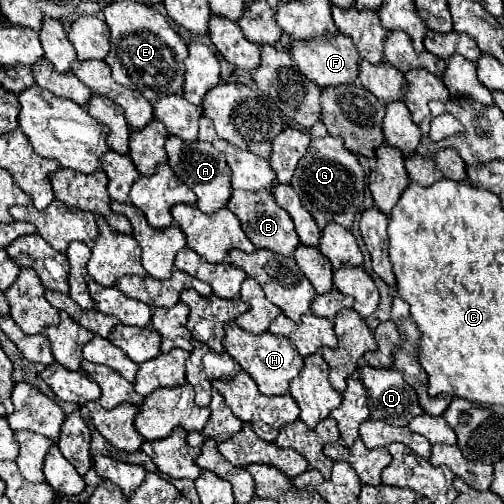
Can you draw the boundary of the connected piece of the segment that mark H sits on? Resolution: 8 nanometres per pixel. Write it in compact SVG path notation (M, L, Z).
M228 323L228 327L224 327L224 331L226 331L226 337L224 337L226 351L256 381L260 393L264 393L264 395L286 395L288 383L300 373L302 363L304 363L304 359L294 349L292 341L286 337L272 335L268 331L260 333L260 335L252 335L252 333L236 327L236 323Z

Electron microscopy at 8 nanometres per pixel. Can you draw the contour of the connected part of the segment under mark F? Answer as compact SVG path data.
M338 33L336 37L316 37L310 41L292 41L290 45L290 53L294 63L300 67L300 71L316 85L320 87L336 87L336 85L354 85L354 81L358 79L358 51L352 45L352 41L348 37L344 37L342 33Z

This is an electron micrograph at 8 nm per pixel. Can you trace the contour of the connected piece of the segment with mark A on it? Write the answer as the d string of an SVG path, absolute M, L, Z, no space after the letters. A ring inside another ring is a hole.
M174 135L166 141L166 153L168 153L168 165L172 171L180 177L182 183L186 183L198 197L196 207L204 213L216 213L228 205L228 199L232 197L232 185L230 185L230 169L226 165L226 159L212 143L206 141L182 141Z

